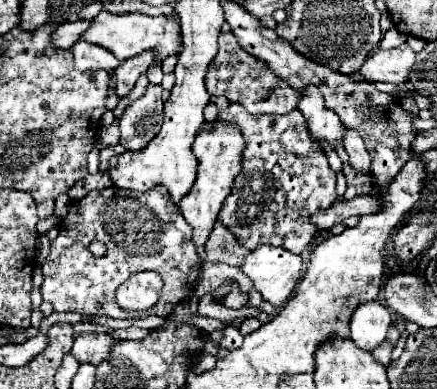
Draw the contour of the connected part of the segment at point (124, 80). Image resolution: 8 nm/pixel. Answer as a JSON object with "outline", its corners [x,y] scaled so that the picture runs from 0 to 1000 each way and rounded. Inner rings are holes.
{"outline":[[[334,129],[307,149],[293,149],[288,159],[275,159],[275,170],[261,180],[261,195],[265,195],[265,242],[275,252],[293,247],[302,221],[311,216],[316,195],[330,190],[343,170],[343,159],[357,149],[357,134],[352,129]]]}

